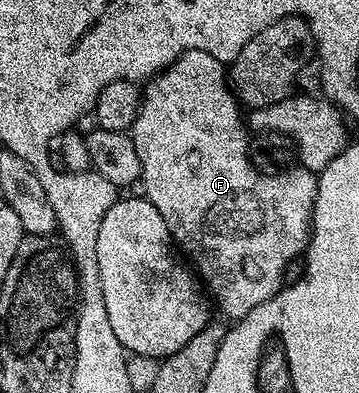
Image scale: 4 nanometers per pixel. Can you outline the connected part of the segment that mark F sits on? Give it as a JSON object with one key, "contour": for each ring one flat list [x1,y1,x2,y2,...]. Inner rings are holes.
{"contour":[[184,51,172,64,156,77,149,78,148,84,142,93,142,103,138,106,138,114,128,132,134,138,136,155,140,155,142,176,140,185,143,185,146,200,160,211,164,223,168,227,173,244,179,250,190,253,194,260,193,268,200,278,201,284,208,290,213,304,223,313,223,318,237,319,248,315,248,311,257,309,260,303,276,296,284,285,284,271,292,259,302,257,306,251,306,244,310,242,310,220,313,218,314,204,316,203,318,177,310,170,301,167,291,167,285,173,261,173,250,163,250,146,248,144,248,125,244,120,240,102,228,80,228,69,223,62,217,61,208,51]]}

